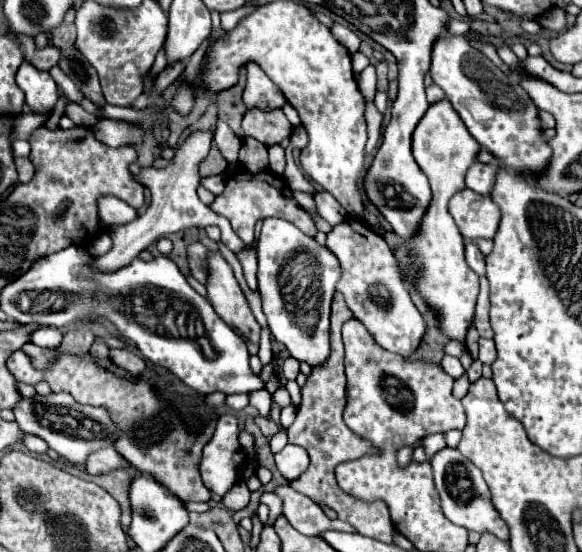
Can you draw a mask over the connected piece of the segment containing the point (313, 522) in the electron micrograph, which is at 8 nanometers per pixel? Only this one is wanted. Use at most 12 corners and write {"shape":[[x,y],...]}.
{"shape":[[289,485],[273,489],[283,515],[305,533],[327,529],[356,532],[349,523],[331,521],[321,507]]}

